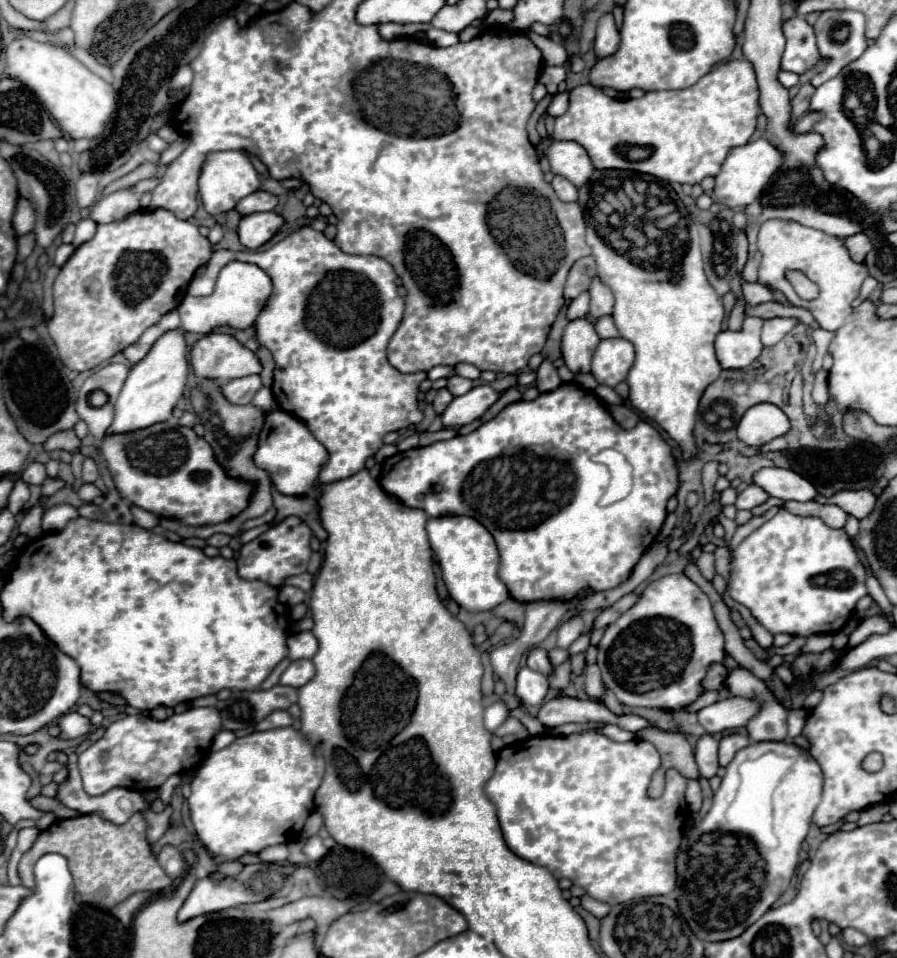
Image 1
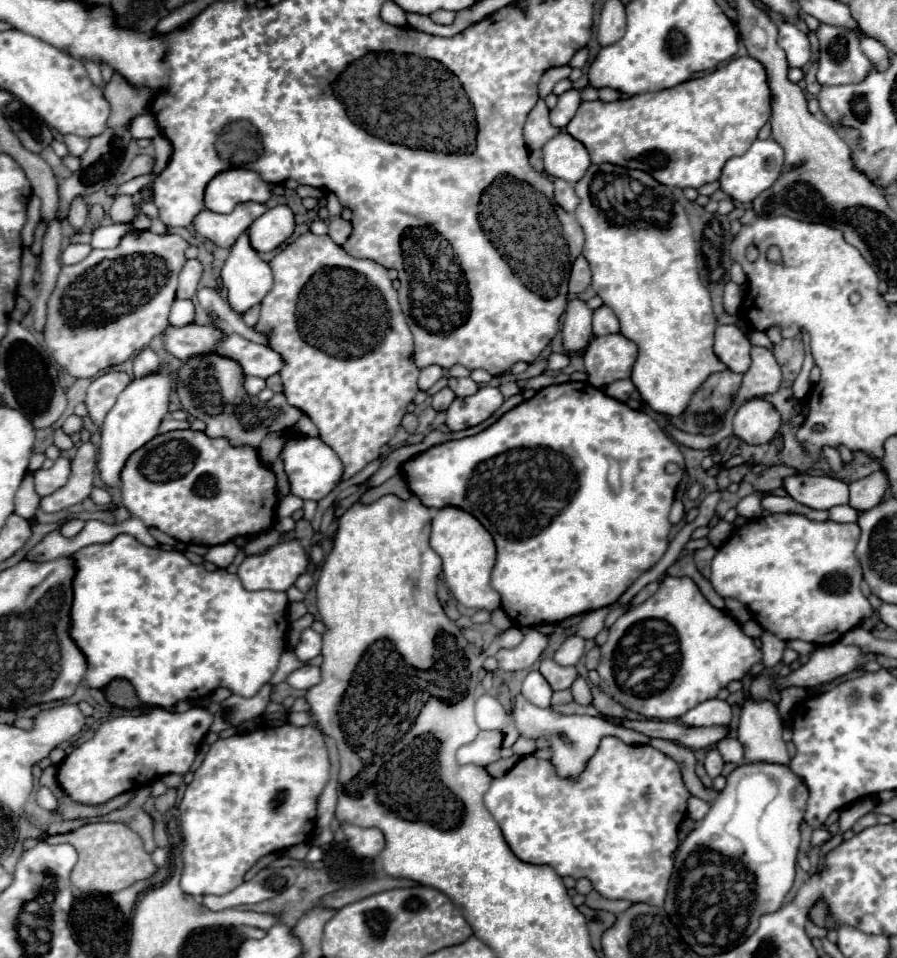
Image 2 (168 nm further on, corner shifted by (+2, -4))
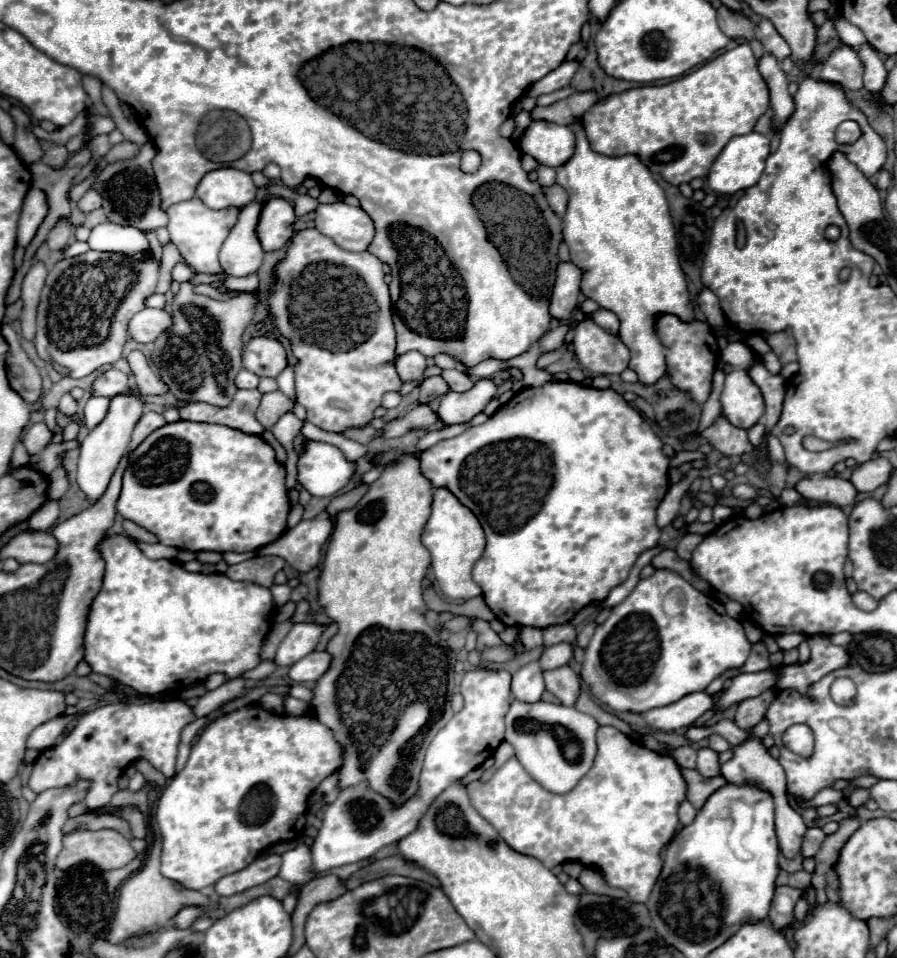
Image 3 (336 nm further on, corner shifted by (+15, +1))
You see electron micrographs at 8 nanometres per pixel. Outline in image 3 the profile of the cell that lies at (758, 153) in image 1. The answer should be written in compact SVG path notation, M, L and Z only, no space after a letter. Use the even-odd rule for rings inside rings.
M752 131L752 133L740 135L740 137L732 137L728 141L728 145L720 151L720 155L716 157L716 161L708 173L710 189L718 195L732 195L736 191L752 187L760 179L760 173L764 171L764 161L768 157L768 153L770 153L770 145L768 145L766 135Z

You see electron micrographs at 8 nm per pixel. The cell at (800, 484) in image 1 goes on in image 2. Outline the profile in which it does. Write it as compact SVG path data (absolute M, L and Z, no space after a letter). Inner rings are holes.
M789 476L783 478L783 490L797 500L815 510L829 510L849 502L849 486L837 478L817 478L817 476Z

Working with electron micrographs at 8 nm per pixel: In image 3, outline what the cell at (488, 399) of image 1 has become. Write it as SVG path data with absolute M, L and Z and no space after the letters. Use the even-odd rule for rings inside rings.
M480 379L470 391L456 393L448 391L442 397L442 403L438 407L438 415L444 425L454 423L468 423L474 415L482 413L484 407L492 397L496 397L498 387L492 379Z

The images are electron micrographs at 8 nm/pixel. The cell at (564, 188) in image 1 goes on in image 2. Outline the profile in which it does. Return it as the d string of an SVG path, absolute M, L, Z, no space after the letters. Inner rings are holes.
M559 178L555 180L555 200L567 212L575 212L577 204L579 204L579 198L575 194L573 184L569 184L565 180L559 180Z

